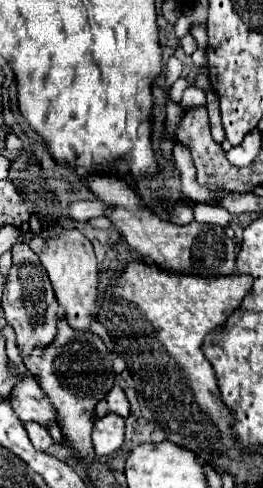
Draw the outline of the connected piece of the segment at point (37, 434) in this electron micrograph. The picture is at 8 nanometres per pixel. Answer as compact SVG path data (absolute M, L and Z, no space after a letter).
M27 422L27 424L25 424L25 430L27 430L27 434L29 434L31 444L33 444L37 450L47 450L47 448L53 444L53 440L51 440L51 436L49 436L49 432L47 432L45 426L41 426L41 424L37 424L37 422Z

